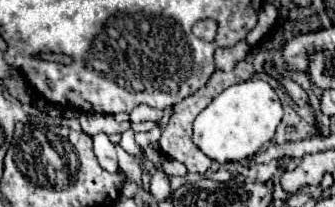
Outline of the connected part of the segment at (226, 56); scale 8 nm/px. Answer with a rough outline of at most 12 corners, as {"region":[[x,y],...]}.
{"region":[[244,39],[214,53],[216,69],[234,69],[250,46]]}

